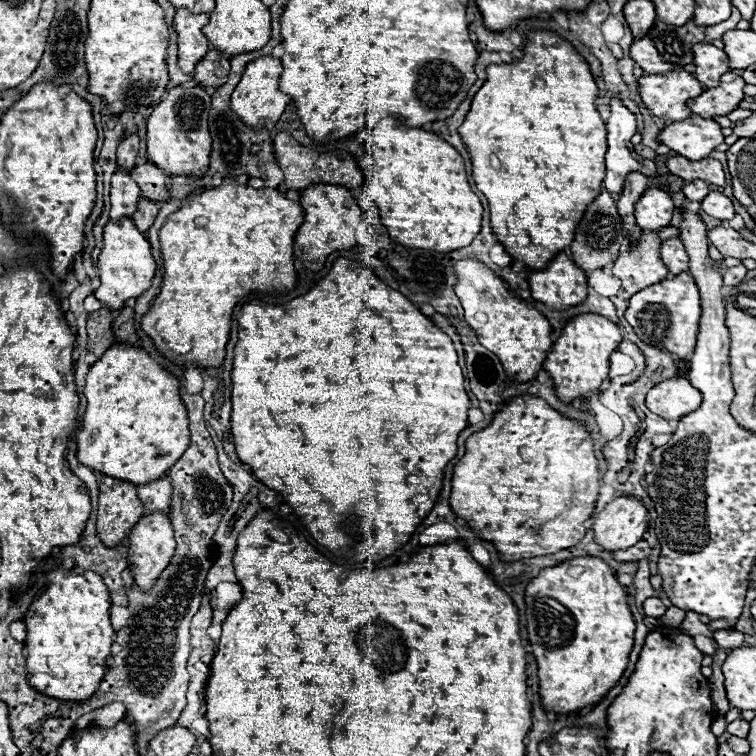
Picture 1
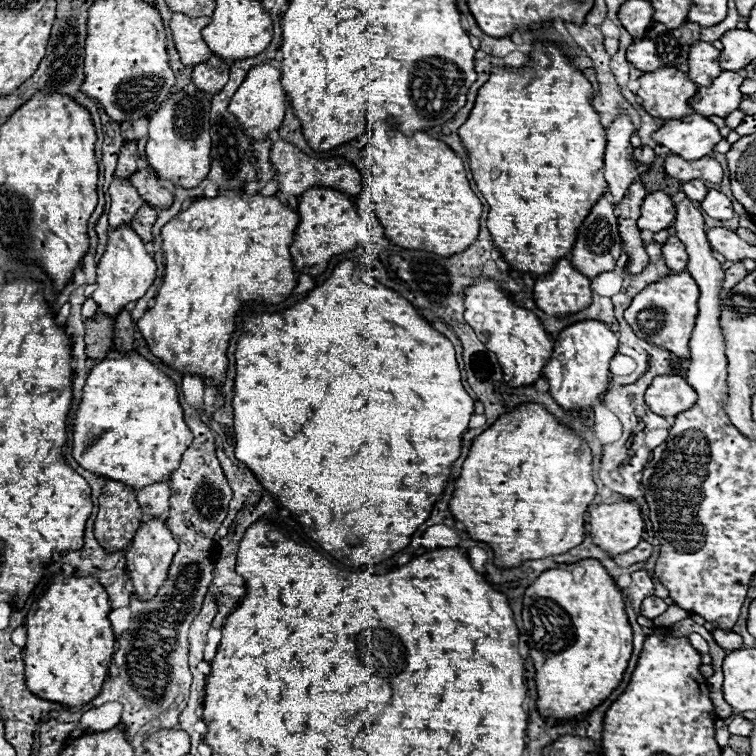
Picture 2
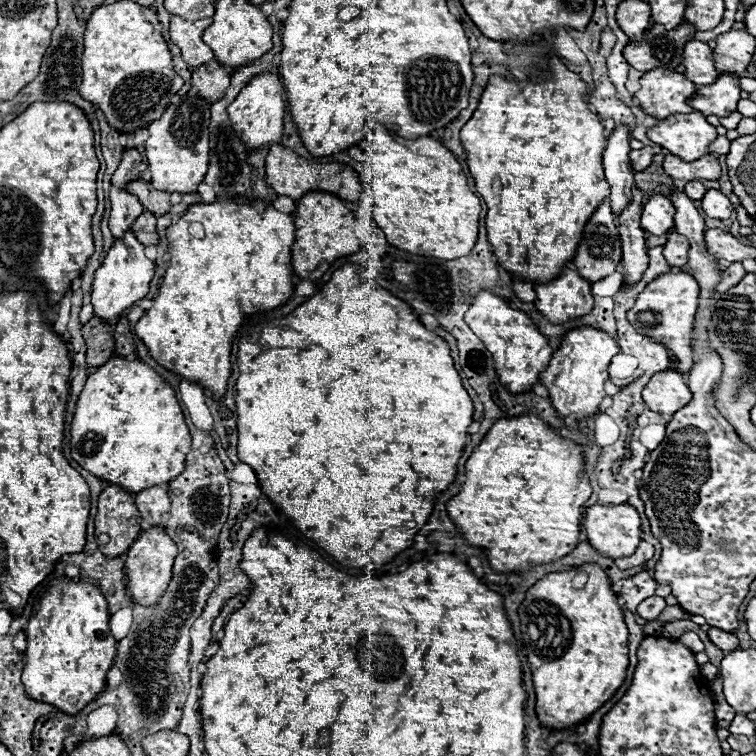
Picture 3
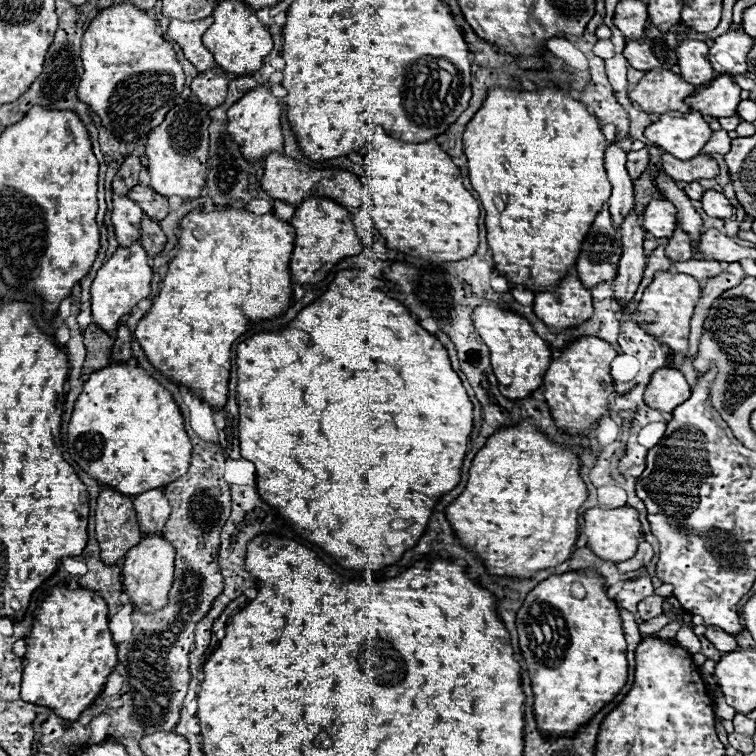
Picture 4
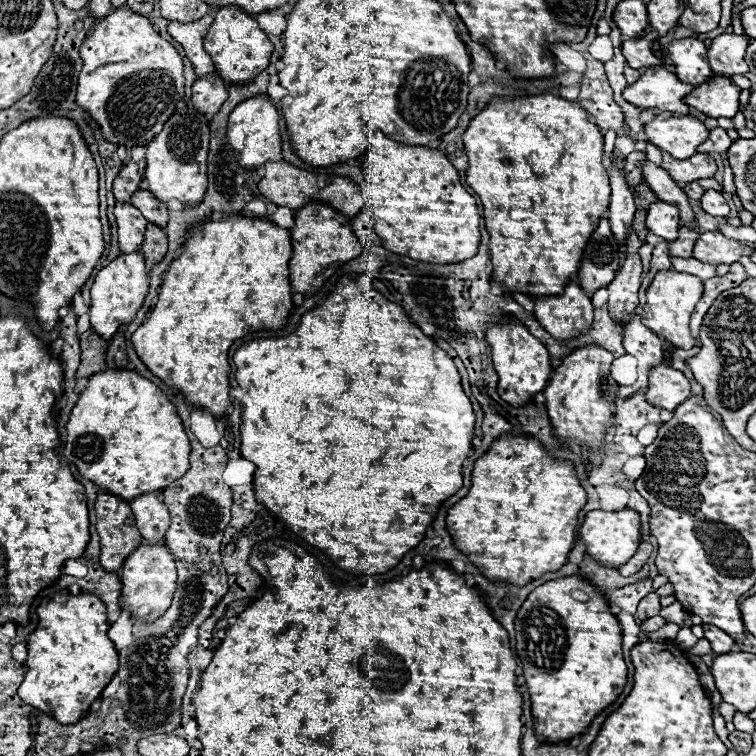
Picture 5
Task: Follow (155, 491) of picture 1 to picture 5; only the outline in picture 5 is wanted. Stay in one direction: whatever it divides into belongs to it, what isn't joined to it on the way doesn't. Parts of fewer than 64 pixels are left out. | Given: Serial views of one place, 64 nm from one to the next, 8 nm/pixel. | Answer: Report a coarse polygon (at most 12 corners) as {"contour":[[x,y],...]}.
{"contour":[[142,494],[130,506],[144,544],[164,544],[166,504]]}

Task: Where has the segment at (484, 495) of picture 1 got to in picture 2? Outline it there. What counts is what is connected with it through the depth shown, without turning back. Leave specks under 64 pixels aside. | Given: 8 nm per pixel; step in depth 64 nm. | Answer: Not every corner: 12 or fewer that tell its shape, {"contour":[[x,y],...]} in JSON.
{"contour":[[540,404],[474,438],[448,508],[498,568],[584,540],[592,452]]}

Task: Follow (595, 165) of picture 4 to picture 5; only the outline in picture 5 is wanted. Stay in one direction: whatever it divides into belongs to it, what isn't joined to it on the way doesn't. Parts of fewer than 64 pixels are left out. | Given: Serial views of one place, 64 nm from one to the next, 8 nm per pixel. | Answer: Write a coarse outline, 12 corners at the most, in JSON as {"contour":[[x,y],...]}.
{"contour":[[552,94],[462,136],[492,280],[558,296],[604,218],[604,138]]}

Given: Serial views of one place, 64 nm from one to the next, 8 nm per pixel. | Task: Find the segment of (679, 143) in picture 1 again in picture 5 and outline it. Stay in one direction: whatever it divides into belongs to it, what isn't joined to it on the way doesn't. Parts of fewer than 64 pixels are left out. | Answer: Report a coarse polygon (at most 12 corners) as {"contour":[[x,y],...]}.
{"contour":[[664,112],[646,122],[650,144],[676,160],[708,138],[700,120]]}

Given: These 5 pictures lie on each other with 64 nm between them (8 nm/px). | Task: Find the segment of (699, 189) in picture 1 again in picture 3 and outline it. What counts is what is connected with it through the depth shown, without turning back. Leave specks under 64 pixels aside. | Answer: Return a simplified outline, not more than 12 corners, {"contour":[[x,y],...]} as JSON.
{"contour":[[688,182],[684,192],[690,200],[702,200],[706,188],[700,182]]}

